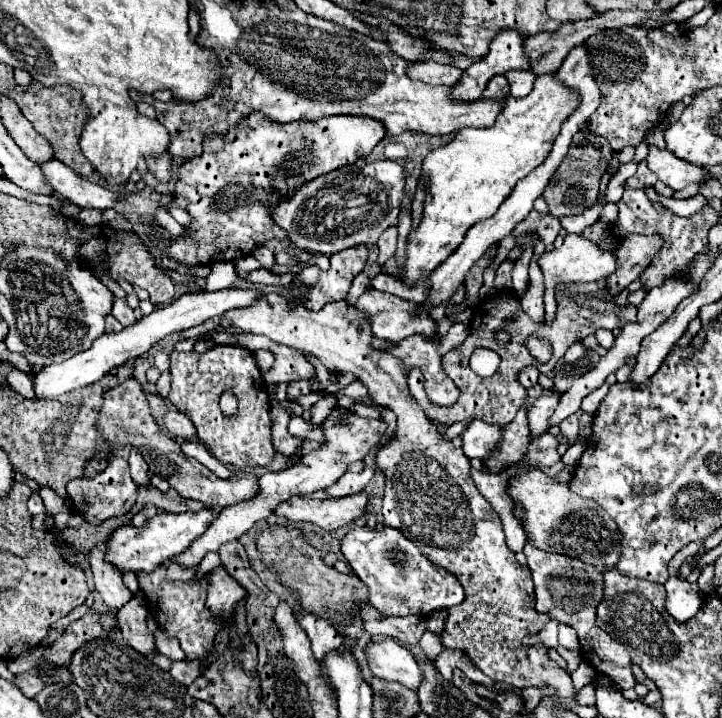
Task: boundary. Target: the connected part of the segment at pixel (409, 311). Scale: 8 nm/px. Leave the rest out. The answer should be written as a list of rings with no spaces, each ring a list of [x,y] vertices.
[[[368,289],[358,299],[356,309],[368,315],[372,333],[378,339],[402,341],[416,333],[424,337],[432,337],[434,333],[434,321],[428,315],[420,313],[416,319],[412,319],[416,313],[416,303],[404,301],[392,293]]]

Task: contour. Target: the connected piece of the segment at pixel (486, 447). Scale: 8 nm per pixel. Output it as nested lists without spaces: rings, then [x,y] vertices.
[[[478,419],[470,423],[470,427],[462,433],[462,449],[468,459],[486,459],[502,439],[502,425],[480,423]]]

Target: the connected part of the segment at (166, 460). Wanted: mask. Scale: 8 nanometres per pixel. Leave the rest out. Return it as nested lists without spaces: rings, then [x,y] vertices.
[[[134,377],[126,379],[118,387],[114,387],[112,391],[104,393],[104,405],[102,405],[102,411],[100,411],[98,427],[100,427],[102,435],[106,439],[110,439],[112,449],[116,445],[138,447],[140,453],[144,455],[150,471],[164,477],[170,483],[170,487],[176,489],[182,497],[196,499],[196,501],[204,503],[206,507],[222,509],[222,507],[228,507],[228,505],[236,505],[236,503],[252,499],[252,495],[256,495],[256,491],[260,489],[258,477],[254,473],[236,473],[230,479],[220,479],[208,467],[198,463],[196,459],[186,457],[182,453],[180,445],[152,419],[148,403],[144,399],[144,391]]]

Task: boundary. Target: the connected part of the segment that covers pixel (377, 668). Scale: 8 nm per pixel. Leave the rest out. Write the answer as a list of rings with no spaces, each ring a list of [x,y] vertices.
[[[372,641],[366,647],[368,663],[374,673],[374,677],[384,681],[396,681],[412,691],[418,691],[424,673],[420,671],[420,665],[416,663],[416,657],[400,643],[396,641]]]

